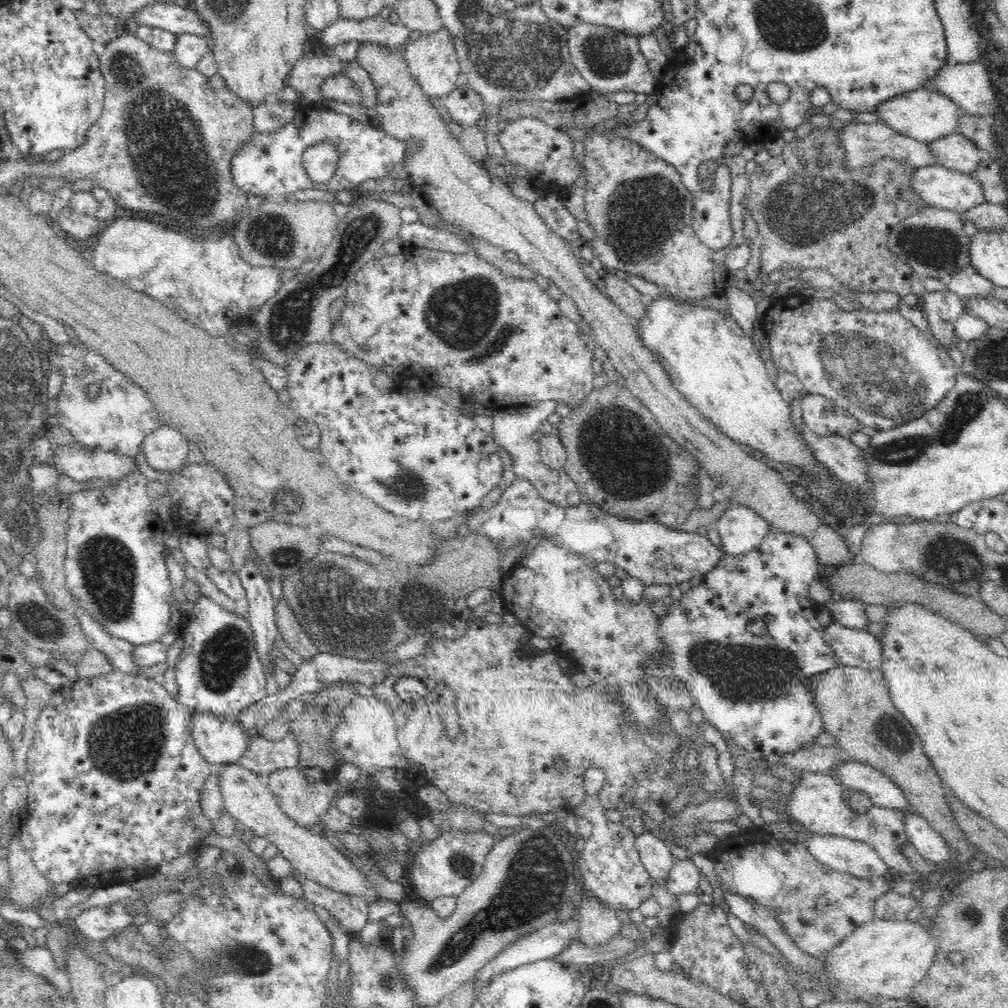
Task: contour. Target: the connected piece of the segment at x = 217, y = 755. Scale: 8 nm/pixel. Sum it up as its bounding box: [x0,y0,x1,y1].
[191,712,255,766]

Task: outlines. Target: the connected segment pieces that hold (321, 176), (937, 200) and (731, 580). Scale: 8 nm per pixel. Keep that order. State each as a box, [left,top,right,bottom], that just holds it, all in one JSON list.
[[302,143,340,184],[912,165,987,214],[658,527,841,768]]

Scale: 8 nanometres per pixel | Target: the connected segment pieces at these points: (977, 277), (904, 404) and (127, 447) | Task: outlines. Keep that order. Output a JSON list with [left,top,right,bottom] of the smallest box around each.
[[945,265,995,297],[760,294,958,431],[46,342,163,457]]

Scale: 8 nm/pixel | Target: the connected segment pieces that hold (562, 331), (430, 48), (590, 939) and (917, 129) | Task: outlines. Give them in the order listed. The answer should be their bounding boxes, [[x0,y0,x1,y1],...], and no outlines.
[[330,245,595,411],[403,29,463,98],[578,888,620,948],[874,88,964,143]]

